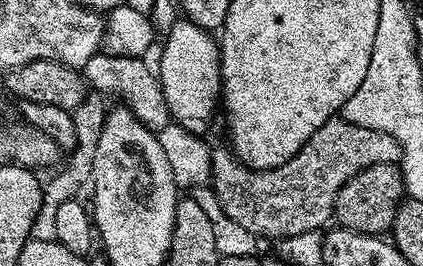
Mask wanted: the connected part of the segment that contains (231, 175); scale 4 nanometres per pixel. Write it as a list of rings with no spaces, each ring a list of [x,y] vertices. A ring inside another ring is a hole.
[[[335,116],[329,118],[316,132],[312,132],[304,148],[300,148],[300,152],[296,152],[292,160],[271,170],[253,170],[251,166],[238,161],[229,149],[215,149],[210,156],[210,182],[212,187],[214,186],[215,196],[218,197],[219,208],[240,229],[247,230],[250,234],[259,234],[262,238],[281,240],[321,231],[327,225],[325,222],[334,218],[336,196],[340,188],[344,188],[344,184],[352,180],[352,176],[356,176],[372,164],[397,163],[401,156],[402,145],[392,136],[372,128],[356,126],[341,116]]]

